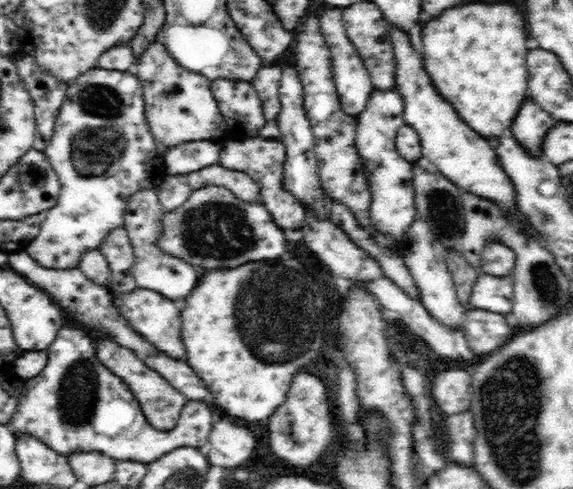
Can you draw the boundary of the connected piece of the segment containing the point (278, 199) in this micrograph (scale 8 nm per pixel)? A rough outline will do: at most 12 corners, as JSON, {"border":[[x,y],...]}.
{"border":[[261,136],[229,141],[221,165],[260,187],[282,231],[305,225],[305,208],[283,188],[285,146]]}

